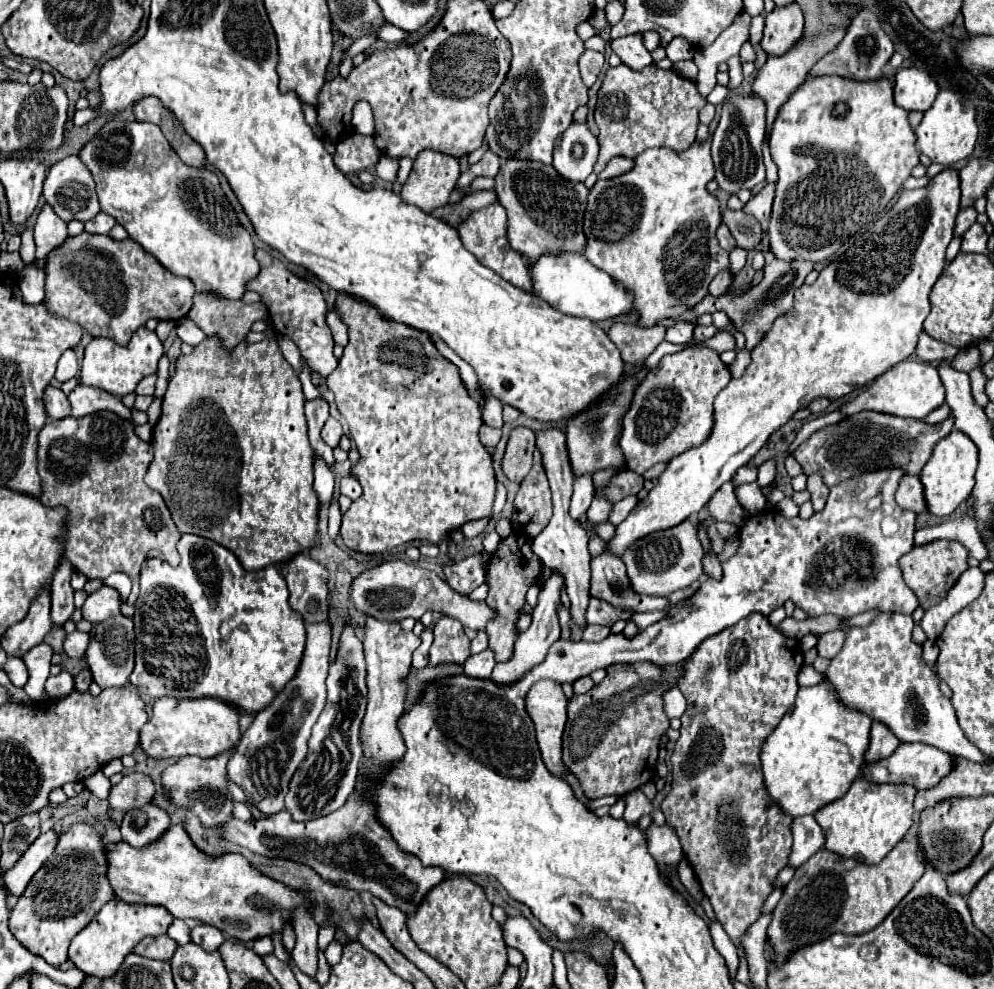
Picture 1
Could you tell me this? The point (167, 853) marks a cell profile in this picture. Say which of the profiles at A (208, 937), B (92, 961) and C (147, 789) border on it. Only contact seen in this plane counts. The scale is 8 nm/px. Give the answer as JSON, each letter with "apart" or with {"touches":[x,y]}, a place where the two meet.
{"A":{"touches":[216,927]},"B":{"touches":[146,904]},"C":"apart"}

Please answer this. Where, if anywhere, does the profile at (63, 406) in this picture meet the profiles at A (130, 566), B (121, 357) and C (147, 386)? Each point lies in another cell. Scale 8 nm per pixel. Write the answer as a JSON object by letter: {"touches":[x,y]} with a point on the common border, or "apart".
{"A":{"touches":[59,419]},"B":"apart","C":"apart"}

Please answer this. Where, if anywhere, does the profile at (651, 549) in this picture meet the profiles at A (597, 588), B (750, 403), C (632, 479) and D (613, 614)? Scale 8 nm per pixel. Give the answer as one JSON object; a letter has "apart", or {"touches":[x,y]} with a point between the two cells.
{"A":{"touches":[634,588]},"B":{"touches":[654,532]},"C":"apart","D":"apart"}

